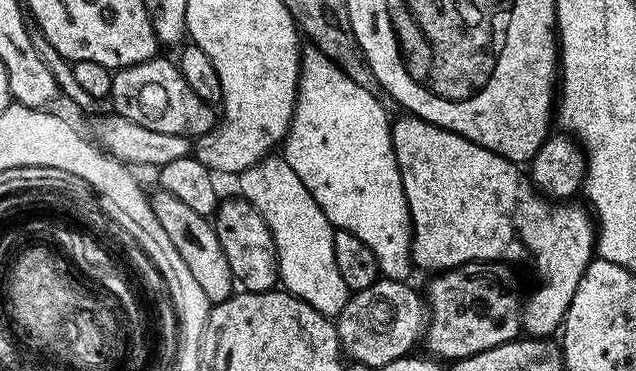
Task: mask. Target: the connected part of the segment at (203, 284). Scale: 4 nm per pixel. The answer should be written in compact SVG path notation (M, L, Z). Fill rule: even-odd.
M159 188L150 197L152 211L156 211L156 219L160 219L160 227L172 239L172 247L180 255L180 259L188 266L188 272L196 278L196 284L204 290L204 295L212 303L228 299L235 292L236 282L232 275L232 267L228 267L228 255L224 255L224 247L220 247L220 239L216 239L213 224L207 218L196 215L192 207L187 207L176 195L168 195L168 191Z

